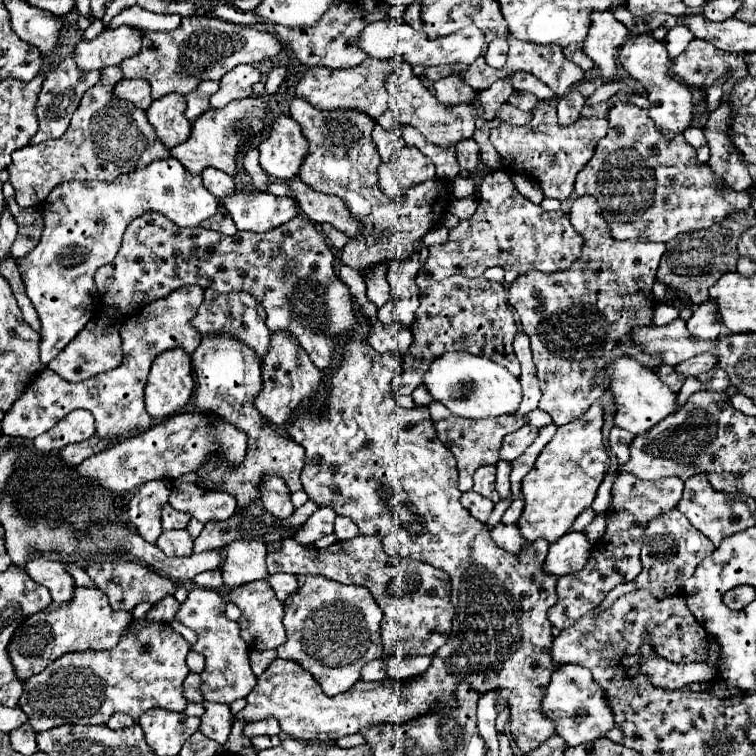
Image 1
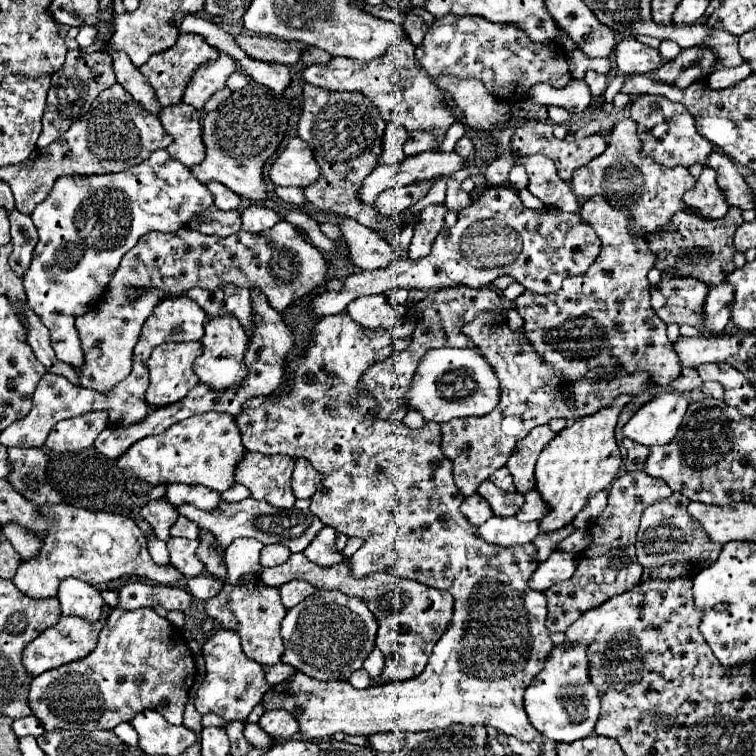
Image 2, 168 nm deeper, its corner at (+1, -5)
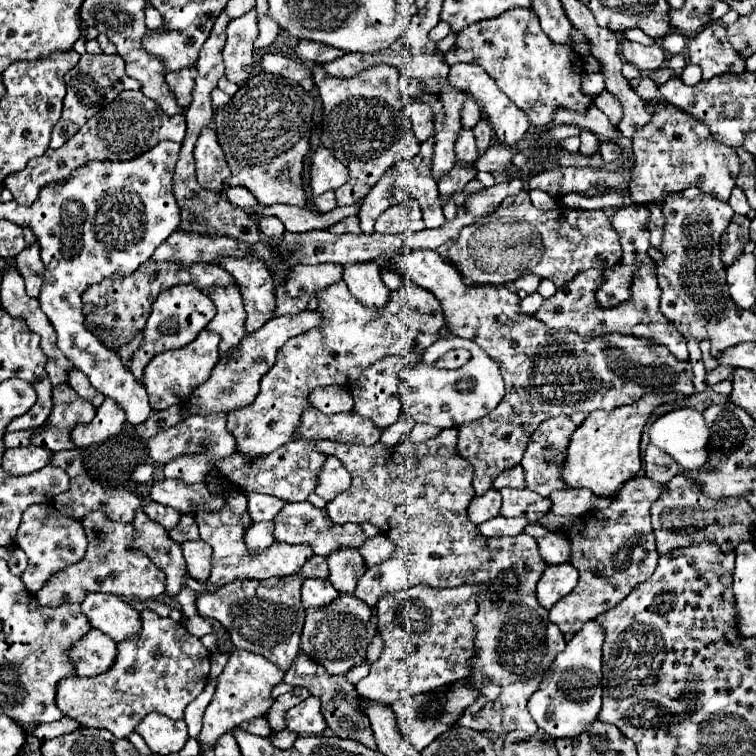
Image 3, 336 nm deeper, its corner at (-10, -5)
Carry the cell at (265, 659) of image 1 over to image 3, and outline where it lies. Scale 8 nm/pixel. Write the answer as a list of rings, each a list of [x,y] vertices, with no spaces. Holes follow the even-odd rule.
[[[298,654],[296,658],[296,664],[290,666],[290,670],[286,672],[284,676],[284,682],[290,684],[290,686],[302,686],[302,688],[308,688],[314,696],[318,696],[324,704],[326,704],[326,722],[328,726],[334,730],[336,736],[340,738],[352,738],[352,740],[358,740],[362,742],[364,746],[376,750],[376,744],[374,744],[374,734],[370,730],[370,720],[366,718],[364,712],[356,710],[356,688],[344,678],[344,676],[332,676],[324,670],[324,666],[316,666],[316,662],[312,662],[310,658],[304,658],[302,654]]]

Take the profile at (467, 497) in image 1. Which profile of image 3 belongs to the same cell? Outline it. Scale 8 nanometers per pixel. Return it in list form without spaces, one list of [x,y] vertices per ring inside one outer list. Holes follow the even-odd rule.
[[[496,488],[488,490],[484,496],[476,496],[468,506],[468,518],[474,524],[484,524],[490,518],[496,518],[500,510],[500,494]]]

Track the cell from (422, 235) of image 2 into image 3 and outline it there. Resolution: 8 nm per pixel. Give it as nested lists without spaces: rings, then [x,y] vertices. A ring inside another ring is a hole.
[[[456,164],[456,166],[452,168],[450,178],[442,178],[442,180],[438,182],[442,206],[448,204],[448,202],[452,202],[452,200],[454,200],[454,194],[460,194],[474,176],[476,176],[476,170],[474,170],[474,168],[472,168],[472,172],[468,172],[468,170],[464,170],[460,164]]]

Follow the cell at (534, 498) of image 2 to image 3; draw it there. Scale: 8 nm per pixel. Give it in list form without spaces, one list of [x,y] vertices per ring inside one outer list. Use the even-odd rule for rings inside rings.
[[[556,490],[550,494],[552,506],[550,514],[556,516],[580,516],[594,508],[606,508],[610,504],[610,498],[592,498],[590,490]]]

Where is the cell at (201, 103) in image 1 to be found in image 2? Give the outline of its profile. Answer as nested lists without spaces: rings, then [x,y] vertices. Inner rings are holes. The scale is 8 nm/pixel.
[[[219,52],[219,56],[213,62],[205,62],[205,66],[201,66],[201,70],[197,70],[197,74],[193,74],[183,102],[195,106],[197,110],[203,110],[203,104],[209,100],[209,96],[221,88],[225,88],[227,78],[235,72],[237,64],[231,56],[227,56],[225,52]]]

